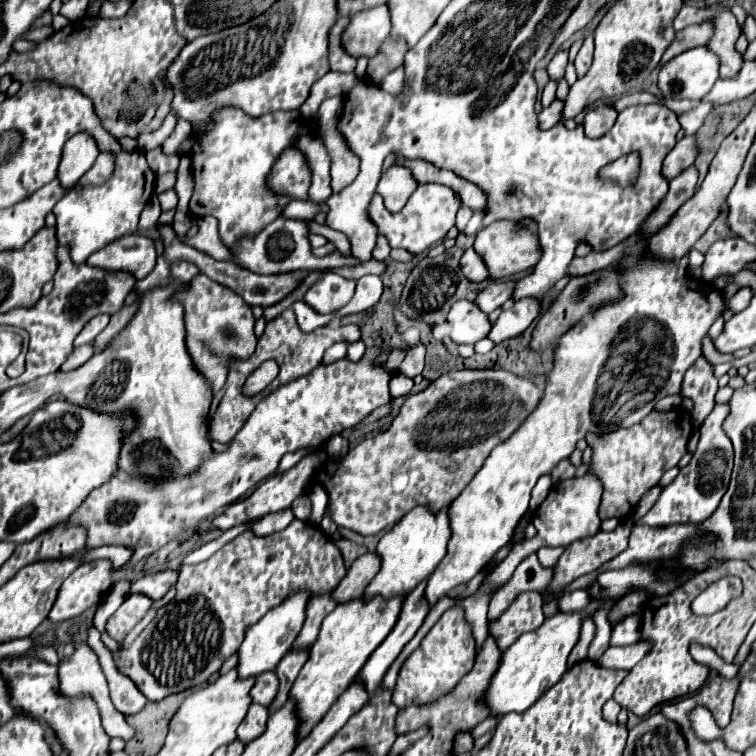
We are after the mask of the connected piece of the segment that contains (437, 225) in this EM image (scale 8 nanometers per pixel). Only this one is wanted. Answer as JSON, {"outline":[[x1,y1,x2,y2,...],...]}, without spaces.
{"outline":[[420,184,418,190,410,196,408,204,396,214,386,210,380,194,374,194,374,200,370,200,368,216,378,228,378,234,384,236,392,248,406,248,414,254,424,254,436,242,440,242,446,236,446,232,454,226,458,208,460,206,454,198,454,192,450,192,450,188,446,188,444,184]]}

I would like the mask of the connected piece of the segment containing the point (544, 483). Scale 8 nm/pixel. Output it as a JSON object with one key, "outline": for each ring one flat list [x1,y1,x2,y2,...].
{"outline":[[544,474,544,476,536,482,536,486,534,486,534,490,532,490,532,500,530,500,530,508,532,508,532,510,536,510,538,504,542,504,542,500,546,498,546,494,548,494,550,488,552,488,552,478,550,478,550,474]]}

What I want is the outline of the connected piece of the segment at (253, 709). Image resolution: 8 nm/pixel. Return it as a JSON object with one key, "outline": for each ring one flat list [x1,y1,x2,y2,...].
{"outline":[[250,704,246,718,238,726,238,740,248,744,254,738,258,738,266,728,266,720,268,720,268,708,262,708,262,704]]}

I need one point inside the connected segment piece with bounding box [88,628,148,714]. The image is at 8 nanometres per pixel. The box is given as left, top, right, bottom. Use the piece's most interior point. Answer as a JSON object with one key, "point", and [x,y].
{"point":[125,695]}

